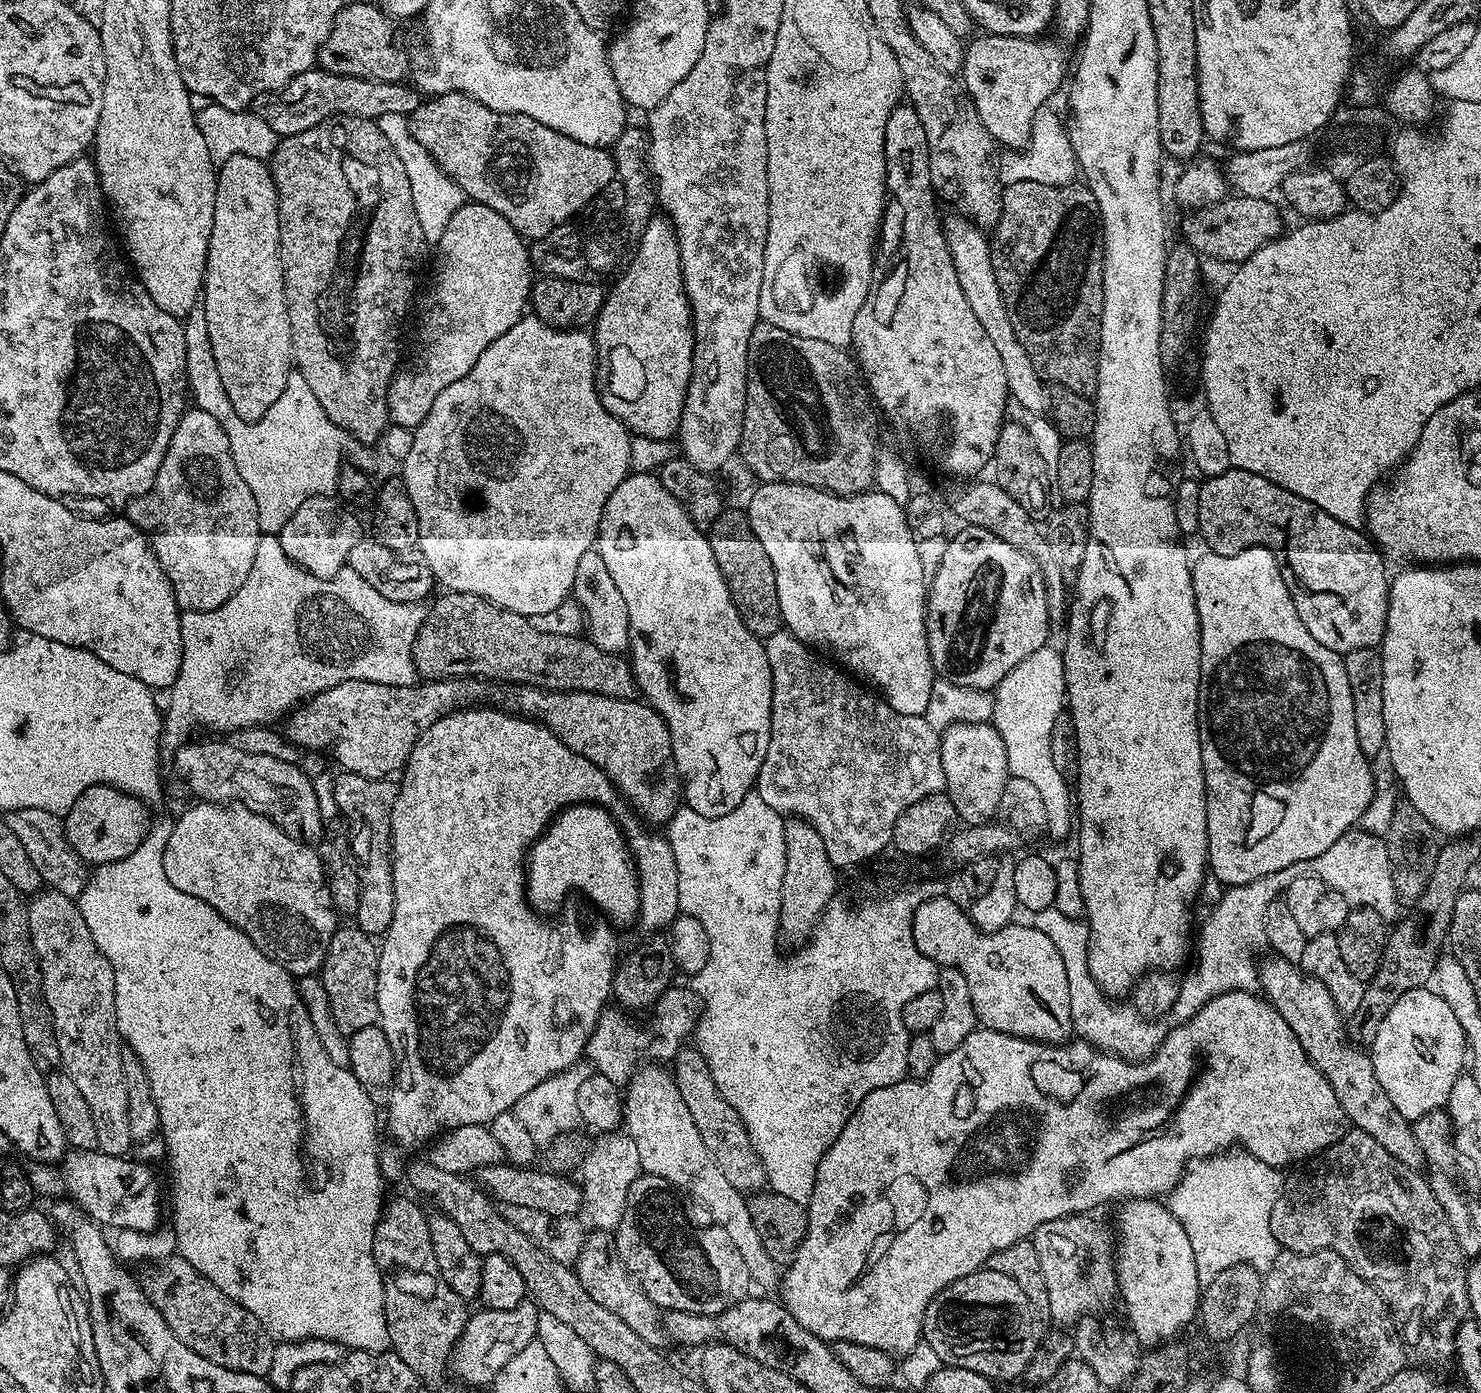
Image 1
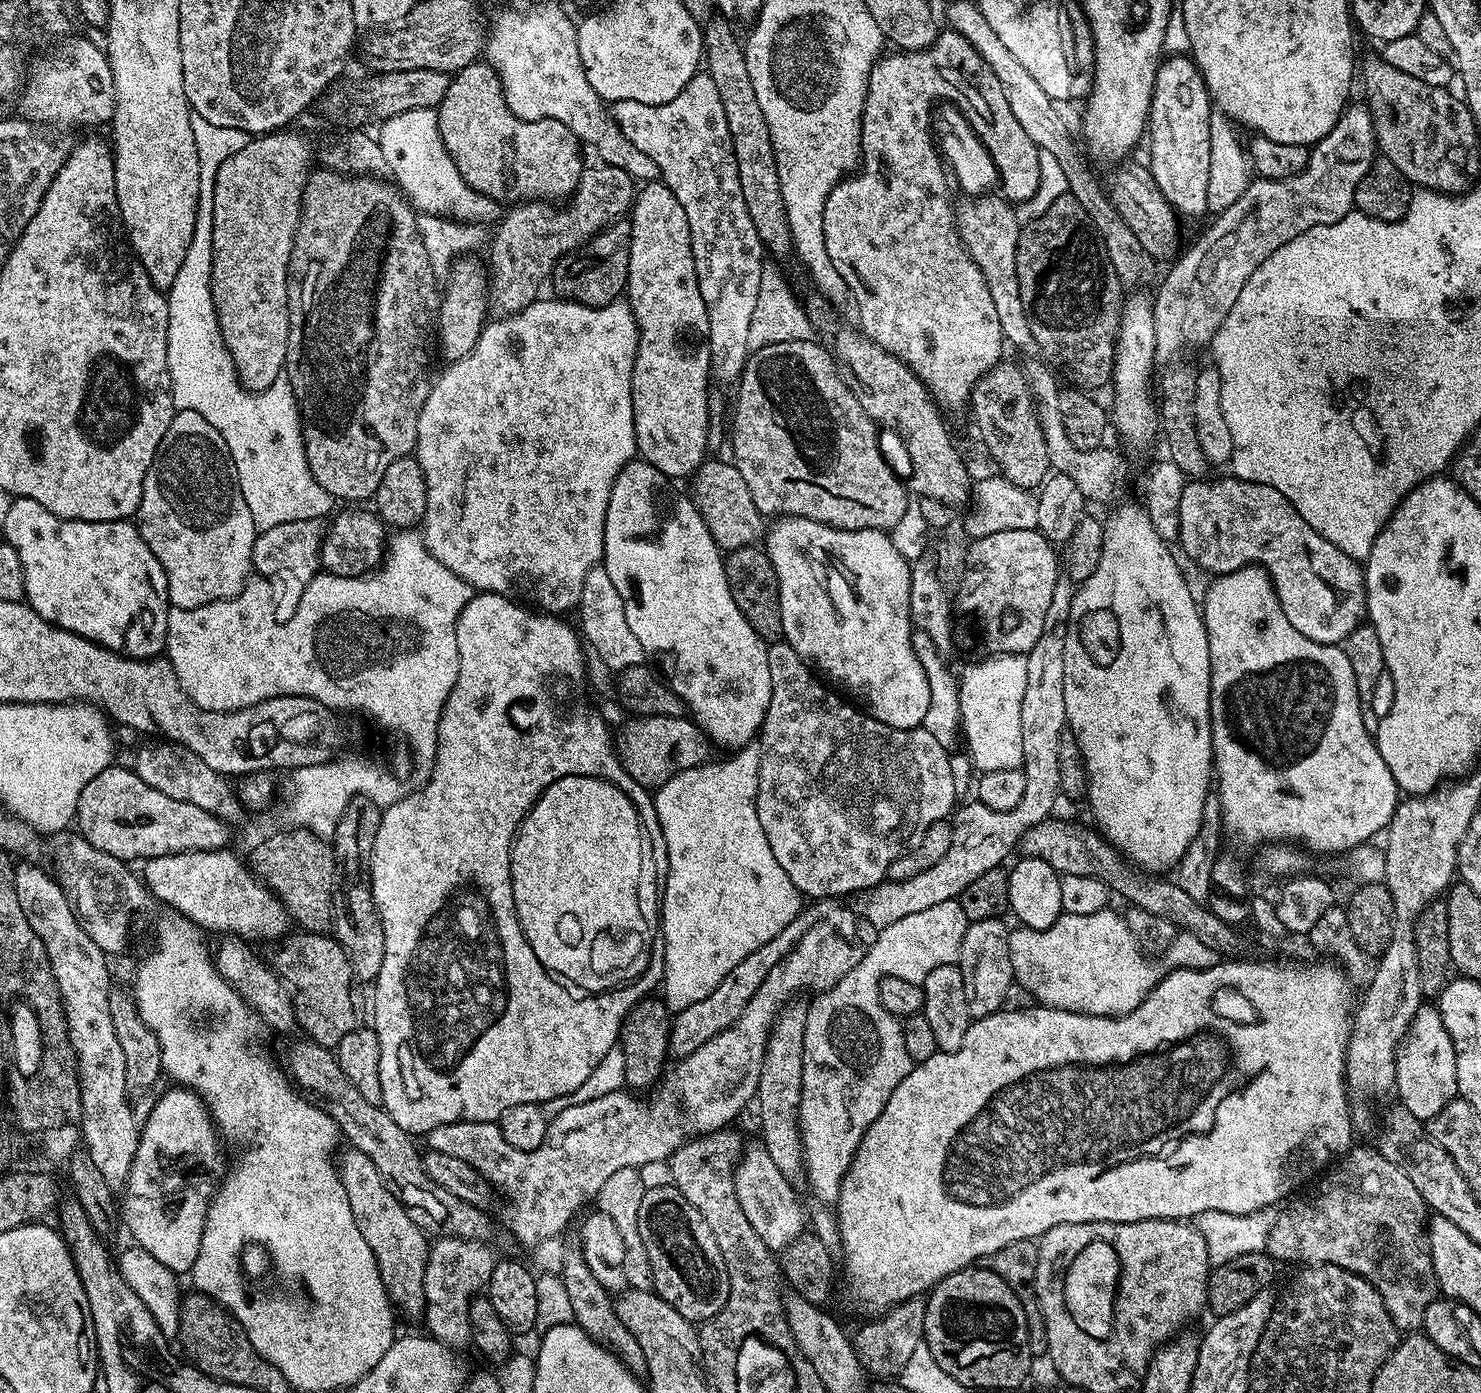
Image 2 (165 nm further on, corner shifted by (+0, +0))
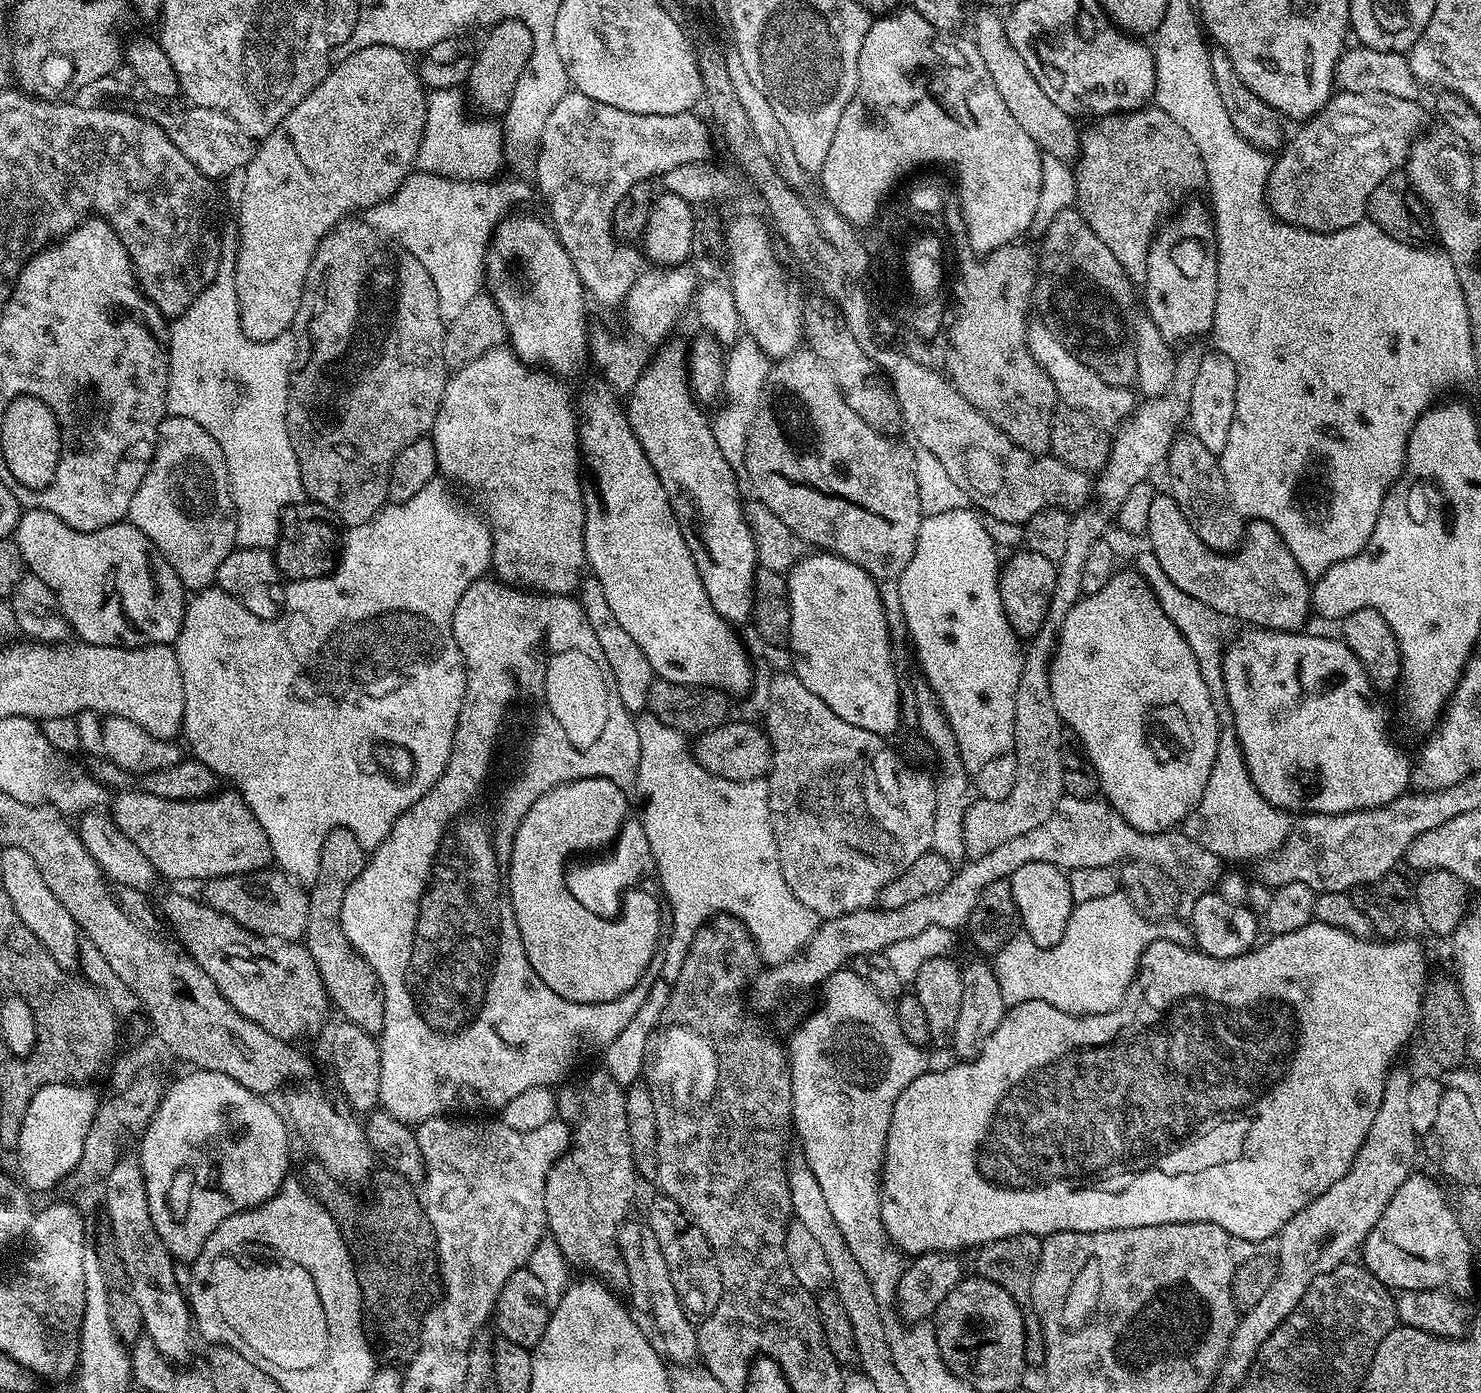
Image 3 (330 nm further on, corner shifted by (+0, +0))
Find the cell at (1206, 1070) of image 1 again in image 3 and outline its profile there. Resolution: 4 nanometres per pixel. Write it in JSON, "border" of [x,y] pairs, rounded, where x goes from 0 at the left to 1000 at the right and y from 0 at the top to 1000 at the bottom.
{"border":[[[887,662],[887,663],[885,663],[885,663],[883,663],[883,664],[882,664],[882,665],[879,665],[879,668],[874,668],[874,668],[873,668],[873,669],[872,669],[872,670],[871,670],[871,670],[866,670],[866,671],[865,671],[865,672],[859,672],[859,673],[858,673],[858,673],[856,673],[856,676],[855,676],[855,676],[854,676],[854,678],[853,678],[853,678],[852,678],[852,678],[853,678],[853,677],[851,677],[851,678],[851,678],[851,678],[850,678],[850,679],[848,679],[848,680],[847,680],[847,681],[845,681],[845,682],[845,682],[845,683],[843,683],[843,683],[841,683],[841,684],[840,684],[840,686],[839,686],[839,686],[835,686],[835,687],[818,687],[818,686],[816,686],[816,686],[815,686],[815,684],[814,684],[814,683],[812,683],[812,683],[811,683],[811,682],[808,682],[808,681],[808,681],[808,681],[807,681],[807,680],[805,680],[805,679],[803,679],[803,678],[801,678],[801,678],[793,678],[793,677],[793,677],[793,676],[791,676],[791,674],[790,674],[790,675],[780,675],[780,676],[779,676],[779,678],[778,678],[778,678],[777,678],[777,680],[776,680],[776,681],[774,681],[774,682],[774,682],[774,683],[772,683],[772,684],[772,684],[772,685],[771,685],[771,688],[770,688],[770,688],[770,688],[770,694],[769,694],[769,695],[768,695],[768,696],[767,696],[767,701],[766,701],[766,702],[765,702],[765,703],[764,703],[764,706],[764,706],[764,708],[763,708],[763,709],[762,709],[762,713],[761,713],[761,714],[760,714],[760,714],[759,714],[759,720],[758,720],[758,721],[756,721],[756,721],[756,721],[756,722],[755,722],[755,723],[754,723],[754,724],[753,724],[753,724],[752,724],[752,725],[752,725],[752,726],[747,726],[747,727],[747,727],[747,728],[741,728],[741,729],[741,729],[741,729],[726,729],[726,729],[725,729],[725,728],[722,728],[722,727],[722,727],[722,726],[718,726],[718,726],[717,726],[717,725],[714,725],[714,724],[714,724],[714,724],[712,724],[712,723],[712,723],[712,722],[709,722],[709,719],[704,719],[704,719],[703,719],[703,718],[696,718],[696,719],[695,719],[695,719],[690,719],[690,720],[689,720],[689,721],[687,721],[687,720],[684,720],[684,721],[683,721],[683,721],[683,721],[683,723],[681,723],[681,724],[681,724],[681,724],[680,724],[680,726],[679,726],[679,727],[678,727],[678,730],[677,730],[677,731],[677,731],[677,734],[674,734],[674,739],[671,739],[671,742],[668,742],[668,745],[666,745],[666,748],[665,748],[665,749],[664,749],[664,752],[664,752],[664,753],[663,753],[663,754],[662,754],[662,755],[661,755],[661,756],[660,756],[660,757],[660,757],[660,757],[659,757],[659,759],[658,759],[658,760],[656,760],[656,761],[654,761],[654,762],[653,762],[653,762],[645,762],[645,763],[646,763],[646,764],[643,764],[643,765],[641,765],[641,765],[641,765],[641,767],[635,767],[635,767],[633,767],[633,768],[633,768],[633,770],[629,770],[629,769],[630,769],[630,768],[625,768],[625,769],[625,769],[625,770],[624,770],[624,770],[623,770],[623,771],[623,771],[623,772],[622,772],[622,772],[621,772],[621,773],[620,773],[620,774],[617,774],[617,777],[614,777],[614,780],[612,780],[612,782],[609,782],[609,785],[606,785],[606,791],[604,791],[604,800],[601,800],[601,811],[600,811],[600,812],[600,812],[600,816],[599,816],[599,817],[598,817],[598,826],[598,826],[598,826],[597,826],[597,838],[596,838],[596,840],[595,840],[595,841],[594,841],[594,849],[595,849],[595,851],[594,851],[594,874],[595,874],[595,874],[596,874],[596,877],[596,877],[596,878],[597,878],[597,882],[598,882],[598,883],[598,883],[598,884],[599,884],[599,884],[600,884],[600,889],[600,889],[600,890],[602,890],[602,891],[602,891],[602,892],[603,892],[603,893],[604,893],[604,894],[605,894],[605,895],[606,895],[606,897],[607,897],[607,898],[608,898],[608,899],[608,899],[608,899],[610,899],[610,900],[612,900],[612,901],[613,901],[613,902],[614,902],[614,902],[616,902],[616,903],[618,903],[618,902],[619,902],[619,902],[621,902],[621,901],[622,901],[622,900],[623,900],[623,899],[624,899],[624,899],[641,899],[641,899],[643,899],[643,900],[646,900],[646,899],[648,899],[648,899],[648,899],[648,898],[649,898],[649,897],[648,897],[648,897],[648,897],[648,896],[656,896],[656,897],[656,897],[656,897],[659,897],[659,897],[661,897],[661,895],[662,895],[662,894],[662,894],[662,893],[668,893],[668,892],[668,892],[668,892],[671,892],[671,891],[672,891],[672,890],[673,890],[673,889],[674,889],[674,889],[679,889],[679,888],[680,888],[680,887],[684,887],[684,887],[685,887],[685,886],[690,886],[690,885],[691,885],[691,884],[695,884],[695,885],[695,885],[695,886],[698,886],[698,887],[699,887],[699,887],[702,887],[702,888],[703,888],[703,889],[704,889],[704,888],[706,888],[706,887],[711,887],[711,886],[712,886],[712,885],[712,885],[712,884],[746,884],[746,884],[747,884],[747,883],[758,883],[758,882],[758,882],[758,882],[765,882],[765,881],[766,881],[766,880],[785,880],[785,879],[785,879],[785,879],[800,879],[800,878],[801,878],[801,877],[814,877],[814,878],[815,878],[815,879],[822,879],[822,879],[822,879],[822,880],[825,880],[825,883],[828,883],[828,884],[828,884],[828,884],[829,884],[829,887],[830,887],[830,887],[831,887],[831,888],[833,888],[833,889],[834,889],[834,889],[835,889],[835,890],[854,890],[854,889],[855,889],[855,889],[858,889],[858,888],[858,888],[858,887],[864,887],[864,887],[864,887],[864,884],[865,884],[865,884],[866,884],[866,882],[867,882],[867,881],[868,881],[868,880],[868,880],[868,877],[871,877],[871,874],[874,874],[874,872],[876,872],[876,869],[879,869],[879,868],[880,868],[880,867],[880,867],[880,866],[881,866],[881,866],[882,866],[882,865],[883,865],[883,864],[884,864],[884,864],[885,864],[885,863],[887,863],[887,860],[890,860],[890,859],[891,859],[891,859],[892,859],[892,858],[893,858],[893,857],[895,857],[895,854],[898,854],[898,851],[901,851],[901,849],[903,849],[903,846],[906,846],[906,845],[907,845],[907,844],[907,844],[907,844],[908,844],[908,843],[909,843],[909,840],[912,840],[912,837],[912,837],[912,836],[913,836],[913,835],[914,835],[914,834],[914,834],[914,831],[915,831],[915,831],[916,831],[916,829],[916,829],[916,828],[917,828],[917,826],[918,826],[918,825],[918,825],[918,823],[919,823],[919,823],[920,823],[920,820],[922,820],[922,814],[925,814],[925,808],[926,808],[926,807],[927,807],[927,806],[928,806],[928,800],[930,800],[930,794],[933,794],[933,782],[934,782],[934,782],[935,782],[935,777],[935,777],[935,777],[936,777],[936,774],[937,774],[937,773],[937,773],[937,771],[938,771],[938,770],[939,770],[939,769],[941,769],[941,767],[941,767],[941,764],[940,764],[940,760],[941,760],[941,760],[942,760],[942,758],[943,758],[943,755],[943,755],[943,754],[944,754],[944,754],[945,754],[945,753],[945,753],[945,752],[946,752],[946,752],[947,752],[947,751],[947,751],[947,750],[948,750],[948,749],[949,749],[949,749],[949,749],[949,748],[950,748],[950,747],[951,747],[951,746],[952,746],[952,745],[953,745],[953,744],[953,744],[953,743],[954,743],[954,744],[955,744],[955,744],[955,744],[955,744],[956,744],[956,743],[957,743],[957,741],[957,741],[957,739],[958,739],[958,737],[959,737],[959,721],[959,721],[959,720],[961,720],[961,719],[962,719],[962,708],[962,708],[962,706],[963,706],[963,704],[964,704],[964,704],[964,704],[964,703],[965,703],[965,701],[966,701],[966,697],[965,697],[965,698],[964,698],[964,689],[964,689],[964,688],[963,688],[963,687],[962,687],[962,681],[961,681],[961,679],[960,679],[960,678],[959,678],[959,678],[958,678],[958,676],[957,676],[957,676],[956,676],[956,675],[948,675],[948,674],[949,674],[949,673],[927,673],[927,674],[926,674],[926,675],[920,675],[920,674],[920,674],[920,673],[914,673],[914,670],[909,670],[909,668],[903,668],[903,667],[903,667],[903,666],[901,666],[901,665],[901,665],[901,665],[895,665],[895,664],[895,664],[895,663],[889,663],[889,663],[888,663],[888,662]]]}

